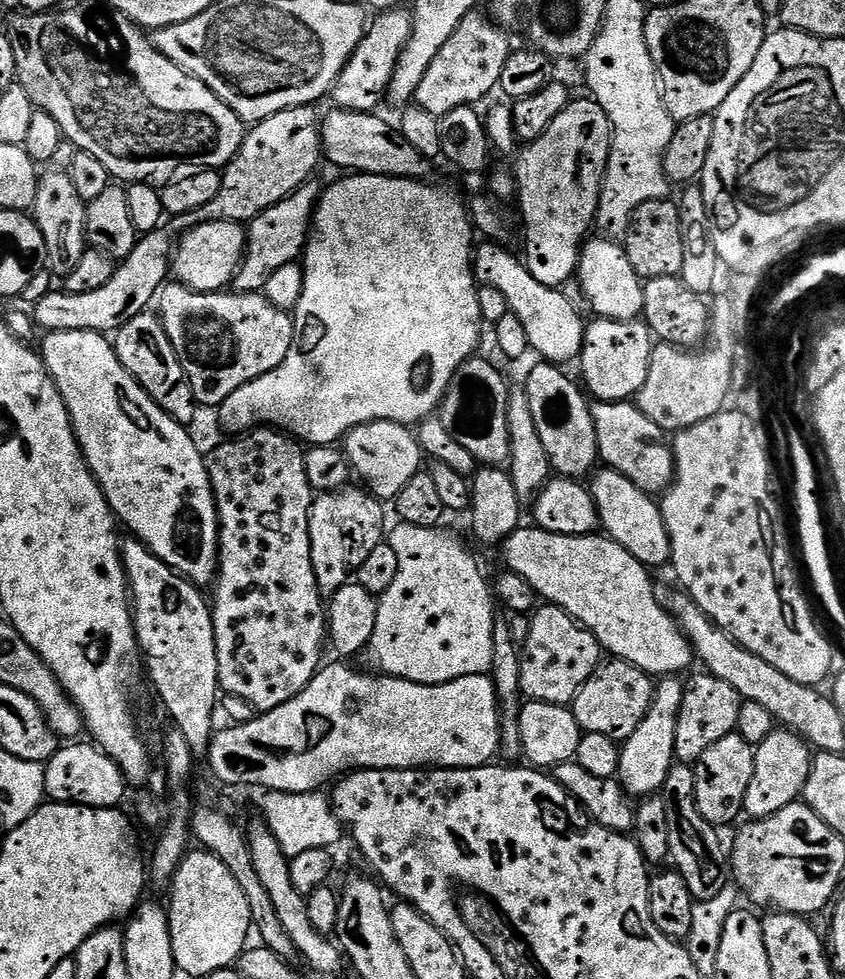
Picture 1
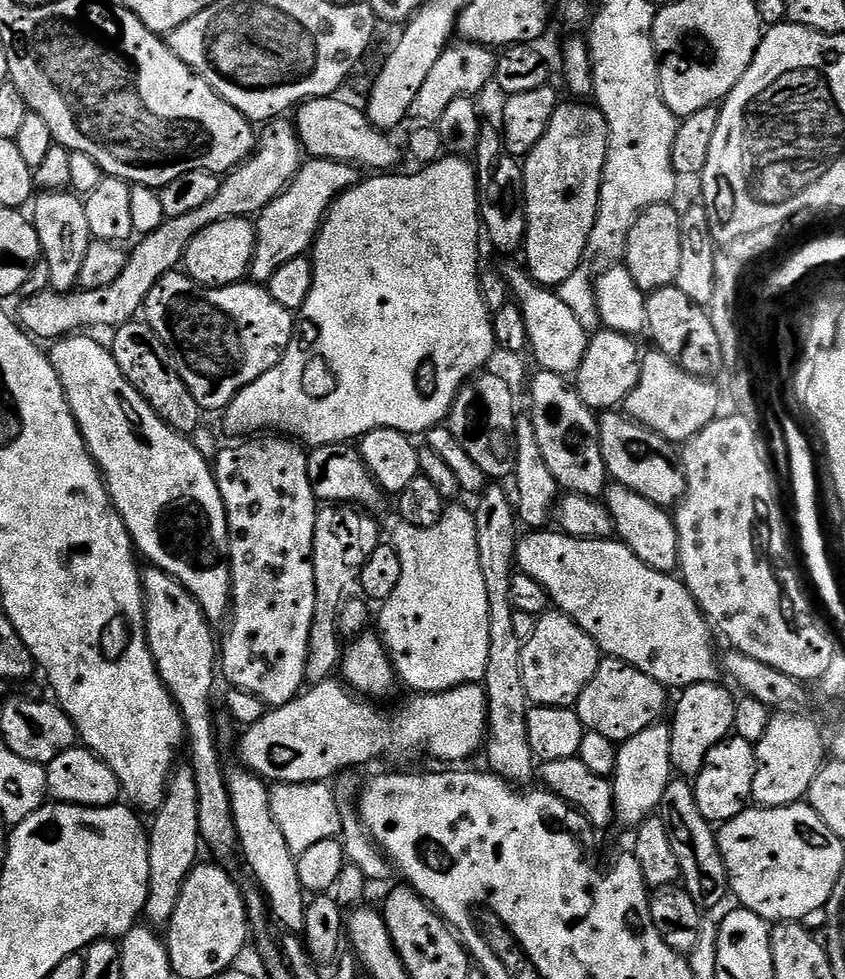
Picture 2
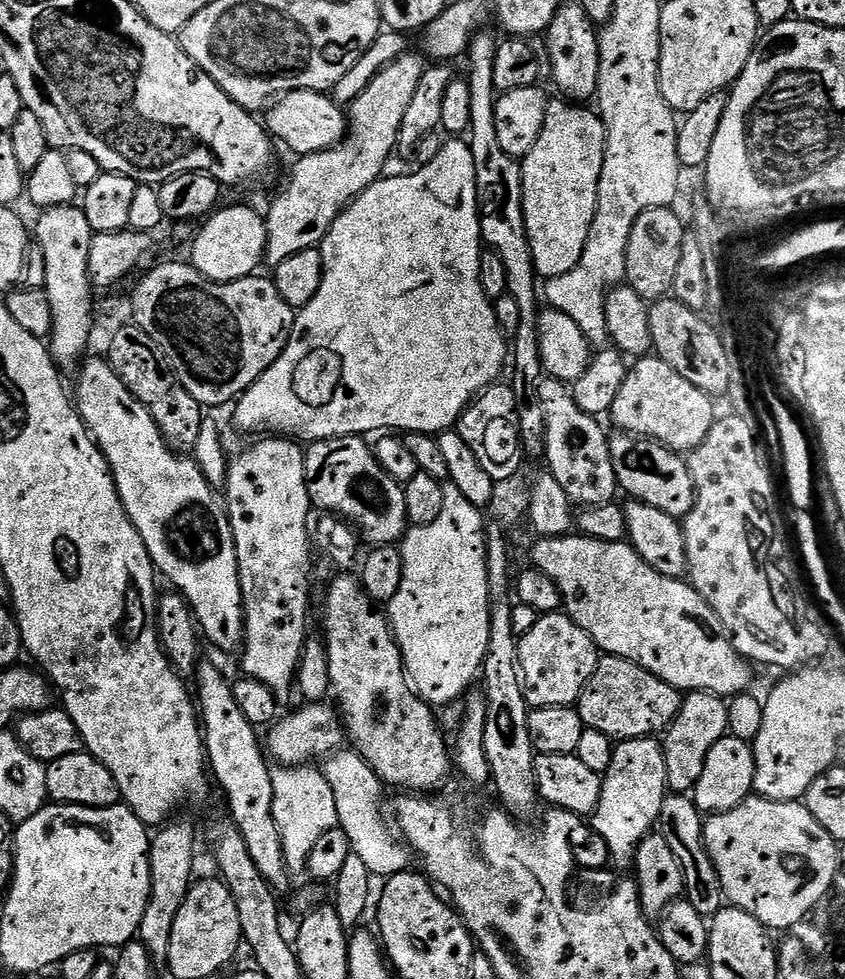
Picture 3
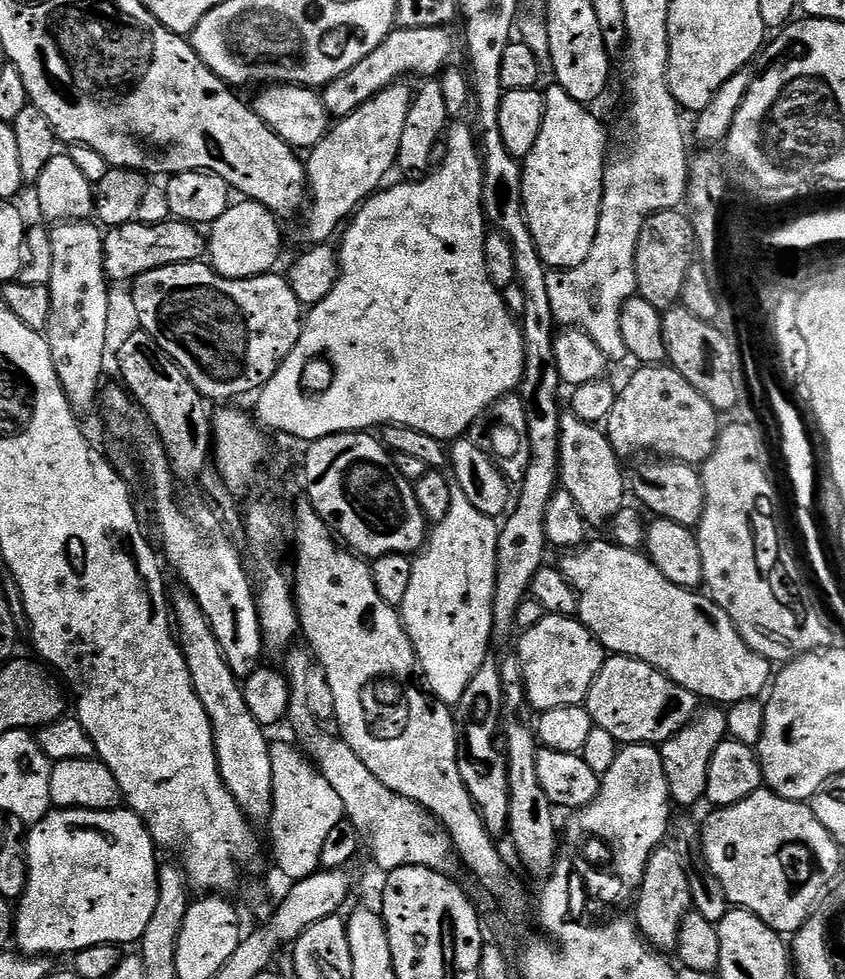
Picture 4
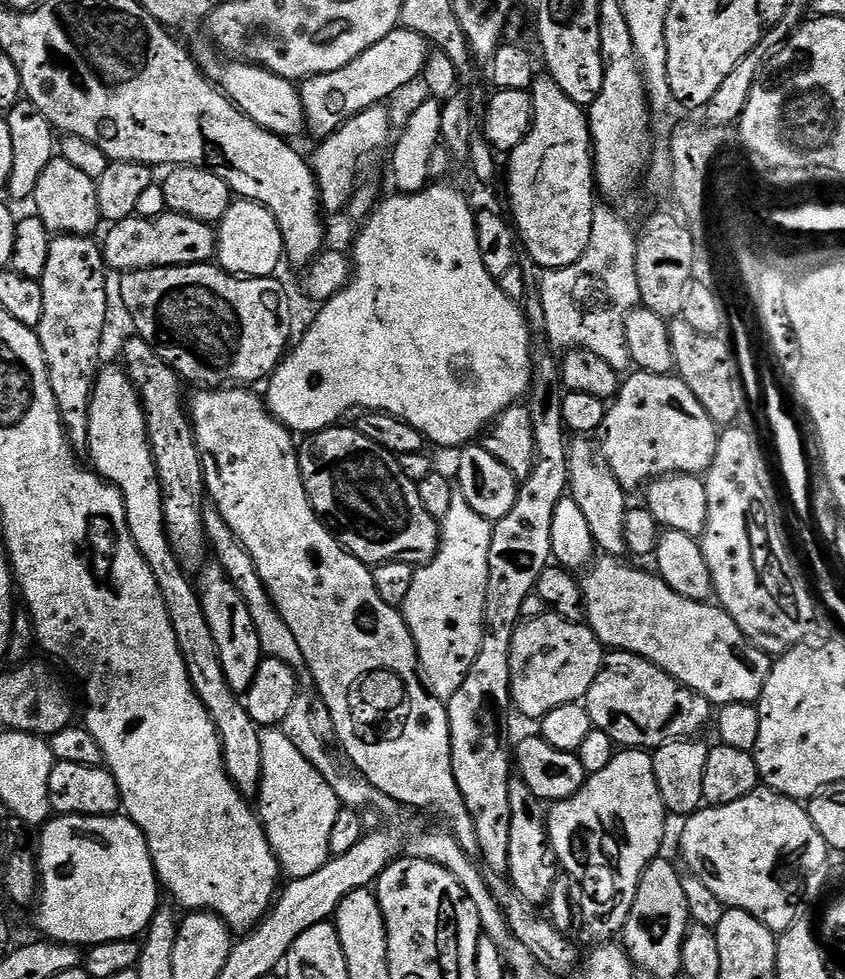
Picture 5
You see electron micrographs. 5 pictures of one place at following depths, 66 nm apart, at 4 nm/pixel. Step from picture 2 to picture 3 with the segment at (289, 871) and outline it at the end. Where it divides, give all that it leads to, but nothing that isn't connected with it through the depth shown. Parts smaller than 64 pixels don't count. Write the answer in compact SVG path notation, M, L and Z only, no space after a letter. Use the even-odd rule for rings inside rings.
M207 662L199 665L197 674L194 696L202 717L207 767L228 799L227 815L238 826L242 838L246 838L246 850L250 850L254 866L262 870L262 878L266 878L273 889L281 890L287 886L290 873L282 854L282 834L278 834L278 822L274 822L273 769L268 768L270 760L262 747L261 737L260 740L256 737L257 725L252 724L238 707L231 679L227 680L214 665Z

